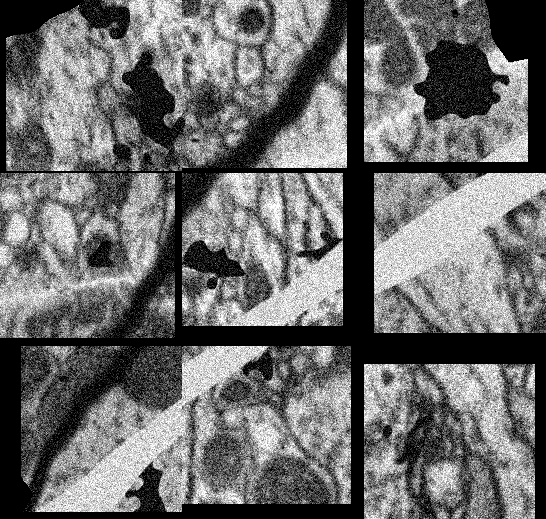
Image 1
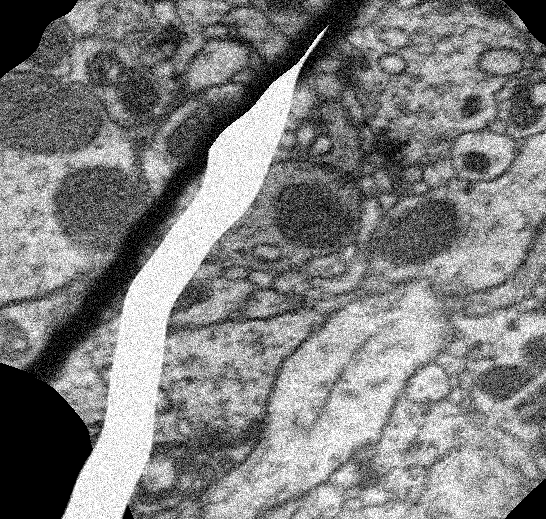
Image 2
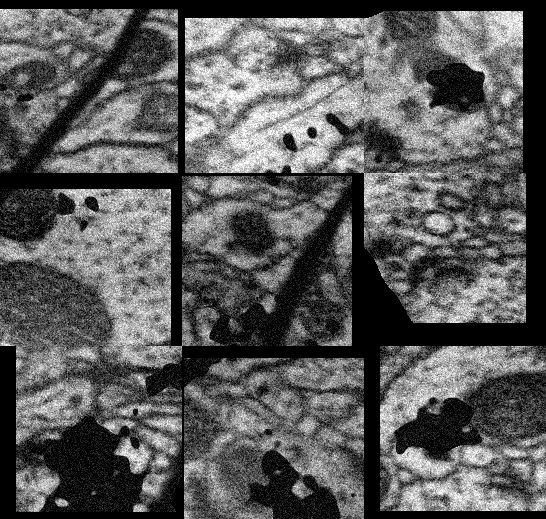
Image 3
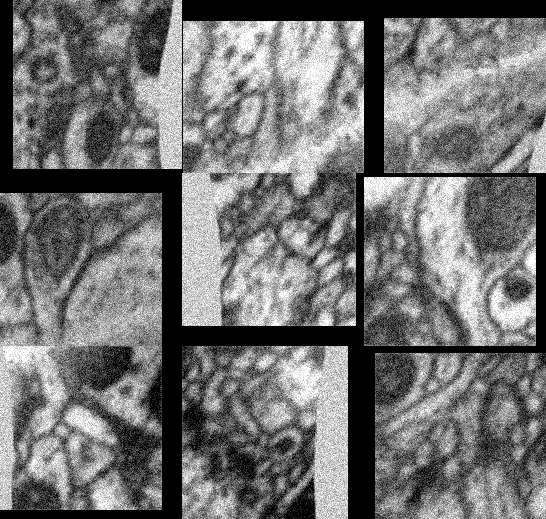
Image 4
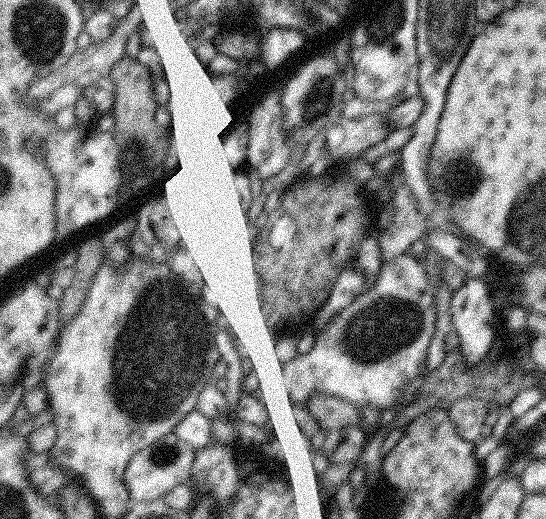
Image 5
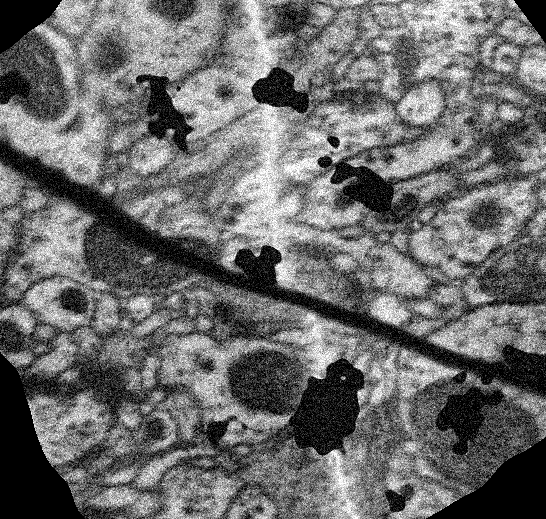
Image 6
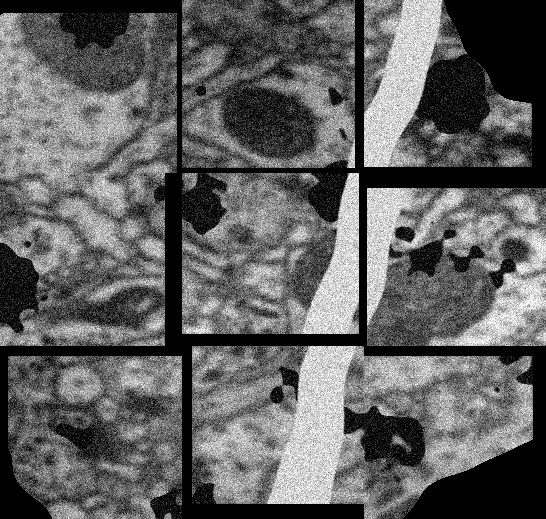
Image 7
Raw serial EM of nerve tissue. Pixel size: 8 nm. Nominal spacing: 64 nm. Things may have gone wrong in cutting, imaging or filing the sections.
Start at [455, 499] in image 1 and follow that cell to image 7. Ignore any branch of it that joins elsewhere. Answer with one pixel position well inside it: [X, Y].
[77, 383]

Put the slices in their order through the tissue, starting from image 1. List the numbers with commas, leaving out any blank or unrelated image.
1, 2, 3, 4, 5, 6, 7

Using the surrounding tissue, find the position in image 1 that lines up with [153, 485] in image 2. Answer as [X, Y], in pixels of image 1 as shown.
[445, 486]

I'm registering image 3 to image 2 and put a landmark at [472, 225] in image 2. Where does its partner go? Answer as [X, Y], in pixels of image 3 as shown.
[464, 392]

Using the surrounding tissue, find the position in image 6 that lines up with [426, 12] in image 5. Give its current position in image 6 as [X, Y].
[520, 246]

